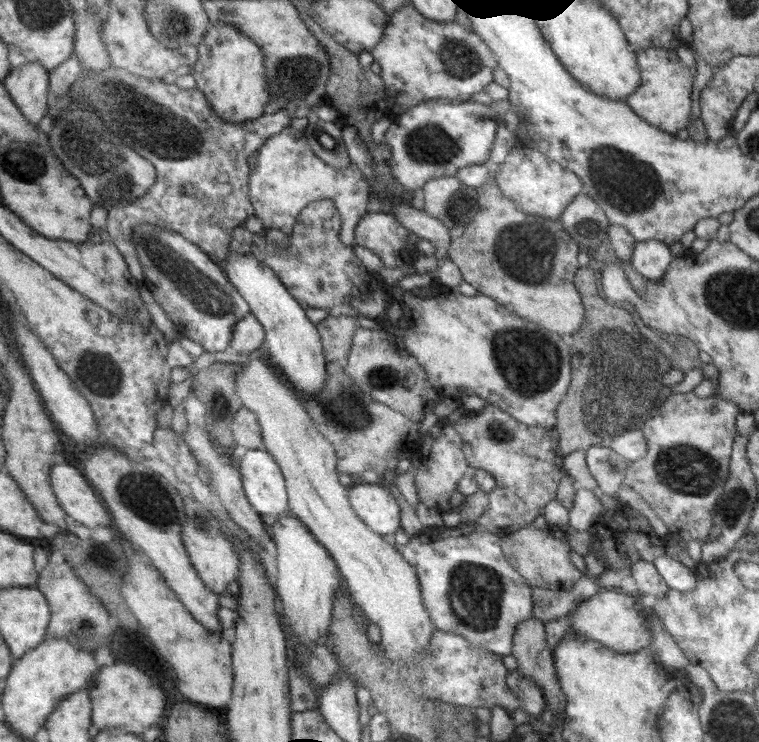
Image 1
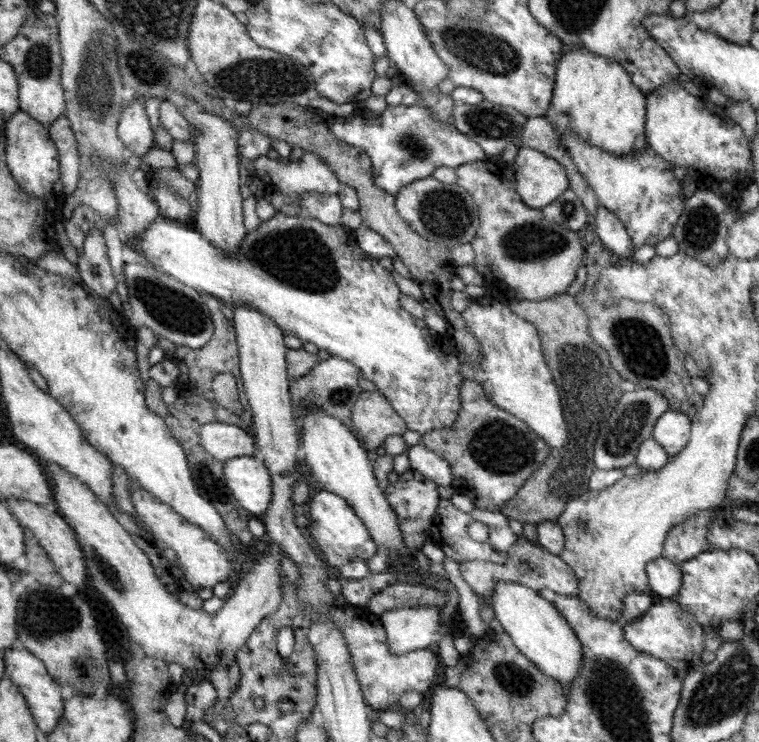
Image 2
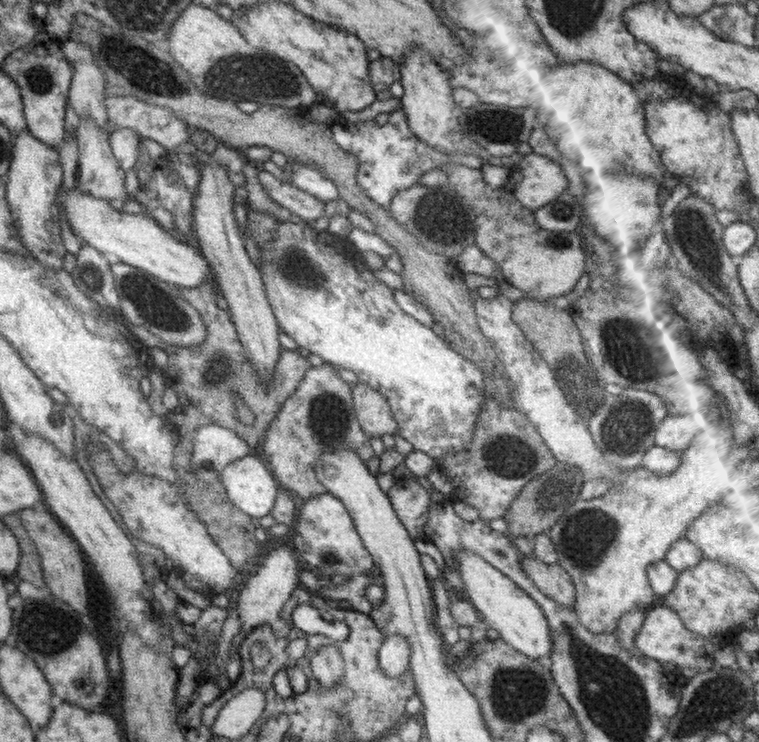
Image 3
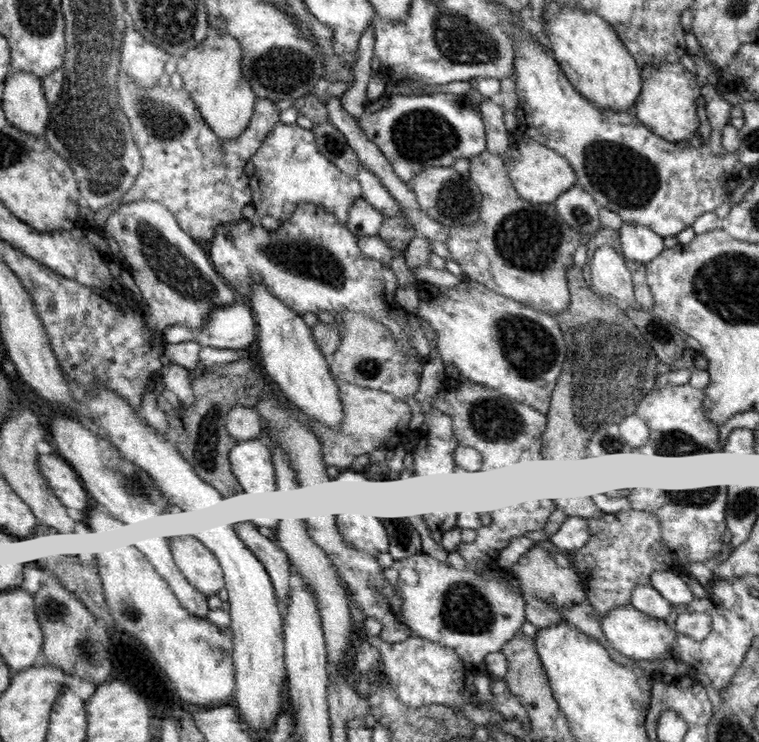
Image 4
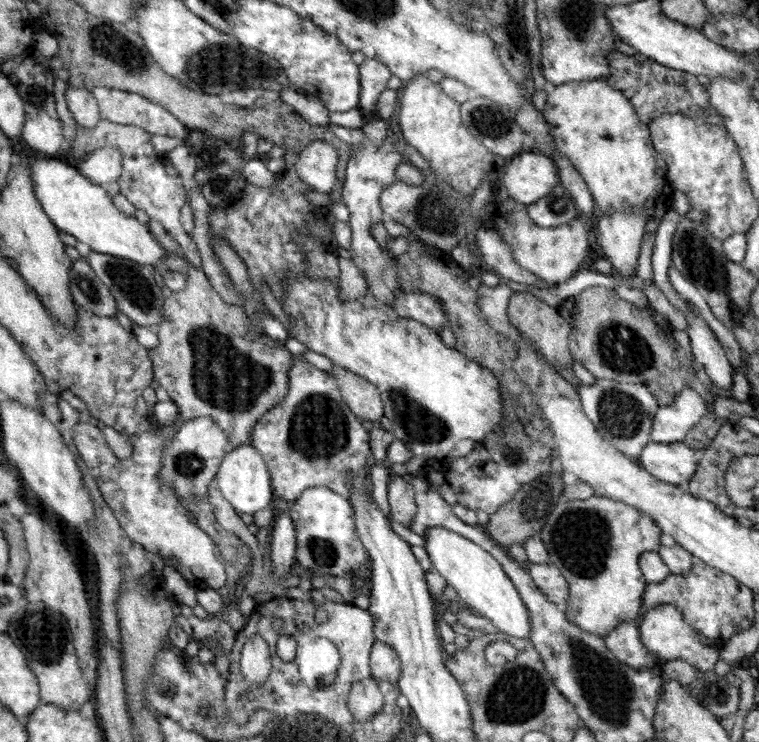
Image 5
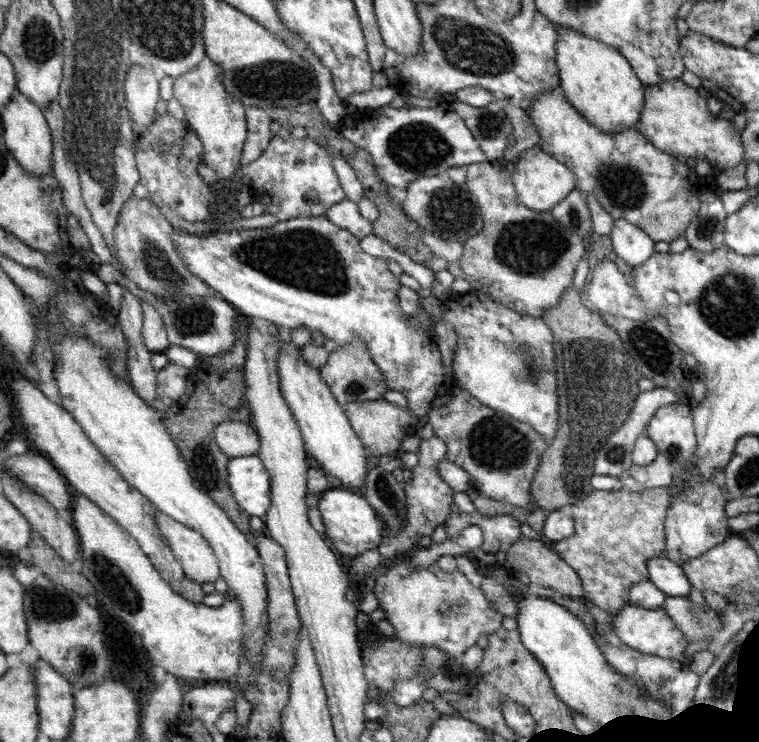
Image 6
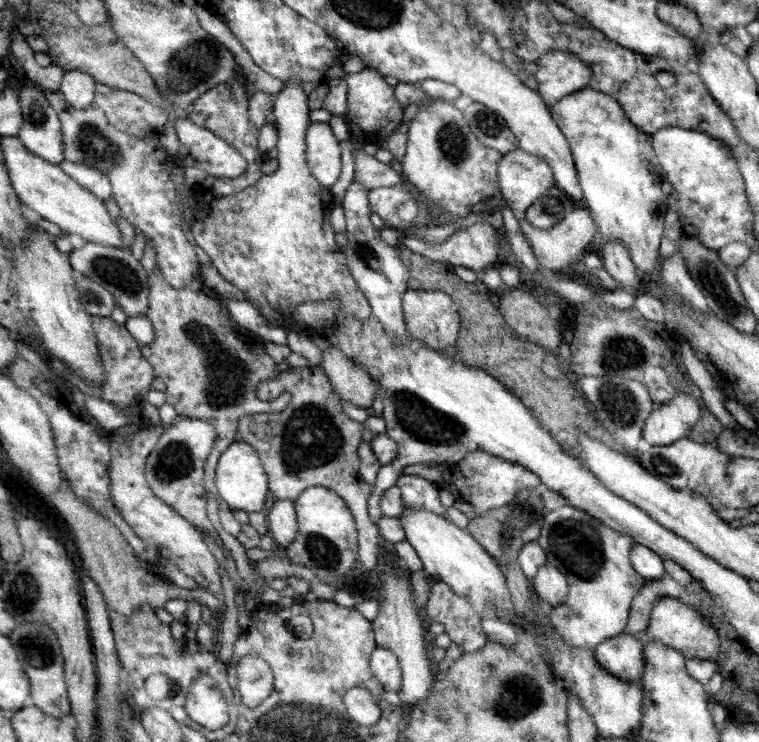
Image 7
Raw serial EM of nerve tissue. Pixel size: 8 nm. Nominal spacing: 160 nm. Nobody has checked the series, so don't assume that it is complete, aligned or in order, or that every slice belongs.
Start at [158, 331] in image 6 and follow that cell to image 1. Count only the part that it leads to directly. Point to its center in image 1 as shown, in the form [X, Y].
[191, 287]

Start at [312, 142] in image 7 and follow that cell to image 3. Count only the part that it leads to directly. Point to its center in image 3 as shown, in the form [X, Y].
[307, 177]

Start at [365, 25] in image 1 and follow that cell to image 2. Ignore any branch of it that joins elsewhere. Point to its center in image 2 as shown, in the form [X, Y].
[333, 47]

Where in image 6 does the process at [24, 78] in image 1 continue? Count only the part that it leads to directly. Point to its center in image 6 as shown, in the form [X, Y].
[27, 133]

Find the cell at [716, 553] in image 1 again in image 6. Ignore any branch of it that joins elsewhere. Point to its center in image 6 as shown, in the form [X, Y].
[748, 475]

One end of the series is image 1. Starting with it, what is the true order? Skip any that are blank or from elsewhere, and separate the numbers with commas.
1, 4, 6, 2, 3, 5, 7

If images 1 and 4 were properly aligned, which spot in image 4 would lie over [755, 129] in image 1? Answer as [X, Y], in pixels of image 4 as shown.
[755, 127]

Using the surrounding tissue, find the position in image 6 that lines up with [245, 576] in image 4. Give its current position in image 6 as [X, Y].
[244, 566]

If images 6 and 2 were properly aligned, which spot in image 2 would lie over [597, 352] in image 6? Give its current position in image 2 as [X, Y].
[597, 352]

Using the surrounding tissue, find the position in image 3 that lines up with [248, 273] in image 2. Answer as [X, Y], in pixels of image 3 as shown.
[251, 277]

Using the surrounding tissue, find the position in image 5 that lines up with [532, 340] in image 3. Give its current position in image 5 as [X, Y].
[529, 336]

